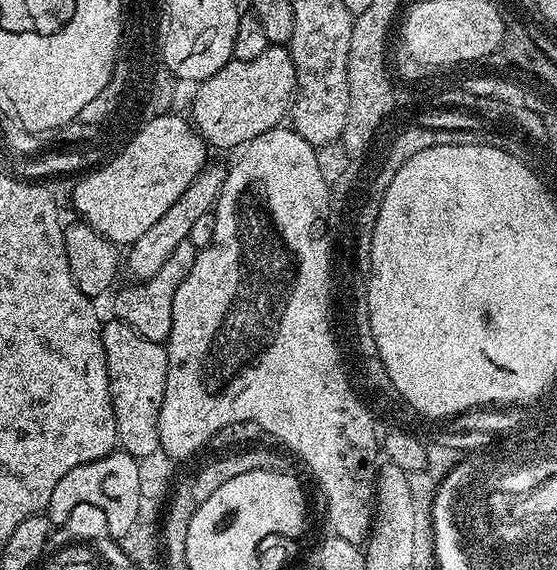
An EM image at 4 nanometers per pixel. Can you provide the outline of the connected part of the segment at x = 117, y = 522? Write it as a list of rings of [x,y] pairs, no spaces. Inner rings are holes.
[[[120,449],[114,450],[112,455],[99,461],[91,461],[87,465],[79,465],[55,485],[53,492],[49,494],[47,514],[50,524],[60,525],[67,521],[71,509],[75,505],[90,502],[103,509],[107,515],[107,529],[109,537],[122,540],[132,529],[138,526],[137,518],[141,515],[143,502],[139,489],[139,465],[138,460],[133,459]]]

